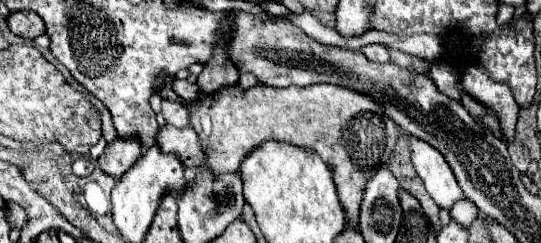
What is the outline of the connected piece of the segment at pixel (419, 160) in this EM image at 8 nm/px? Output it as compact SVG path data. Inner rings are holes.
M410 138L410 150L412 150L412 164L418 172L418 176L422 178L428 194L432 196L432 200L436 202L438 208L446 208L450 210L456 202L460 202L464 198L448 162L444 160L444 156L424 144L418 142L418 138Z

